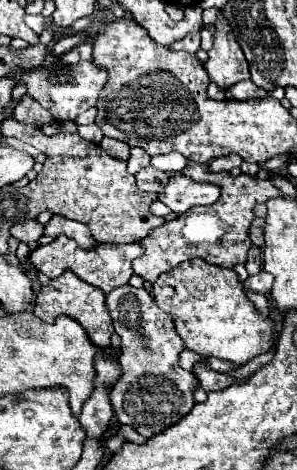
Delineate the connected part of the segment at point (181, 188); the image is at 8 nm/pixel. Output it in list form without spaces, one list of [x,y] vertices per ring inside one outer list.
[[[186,174],[170,176],[168,184],[162,192],[158,192],[158,200],[162,200],[172,212],[184,214],[194,206],[210,206],[218,200],[220,188],[210,182],[194,182]]]

